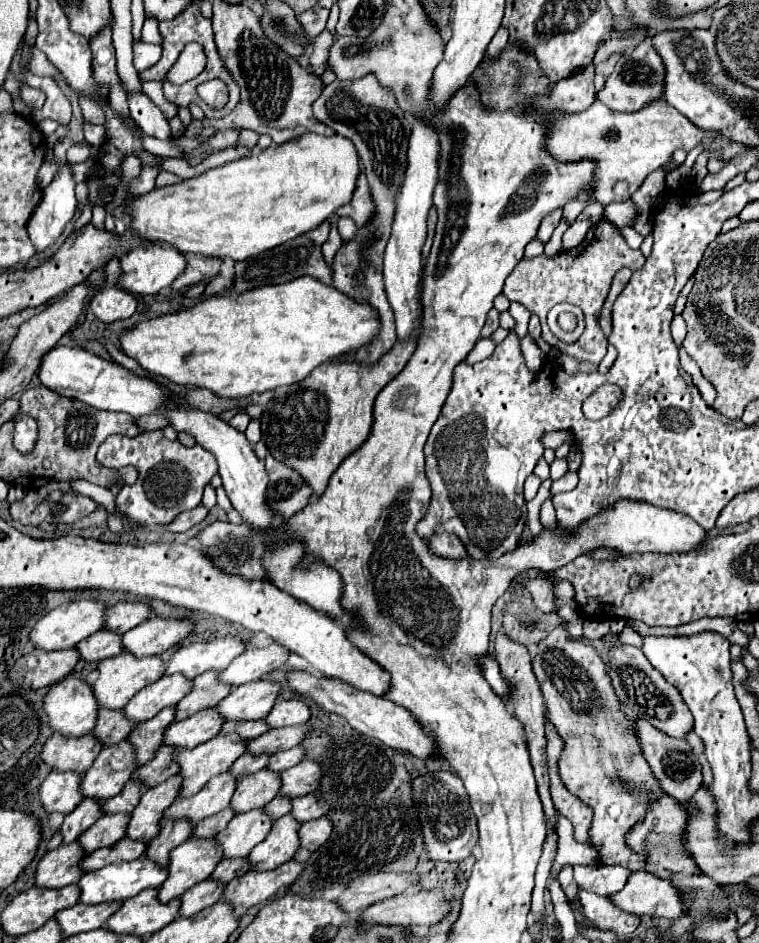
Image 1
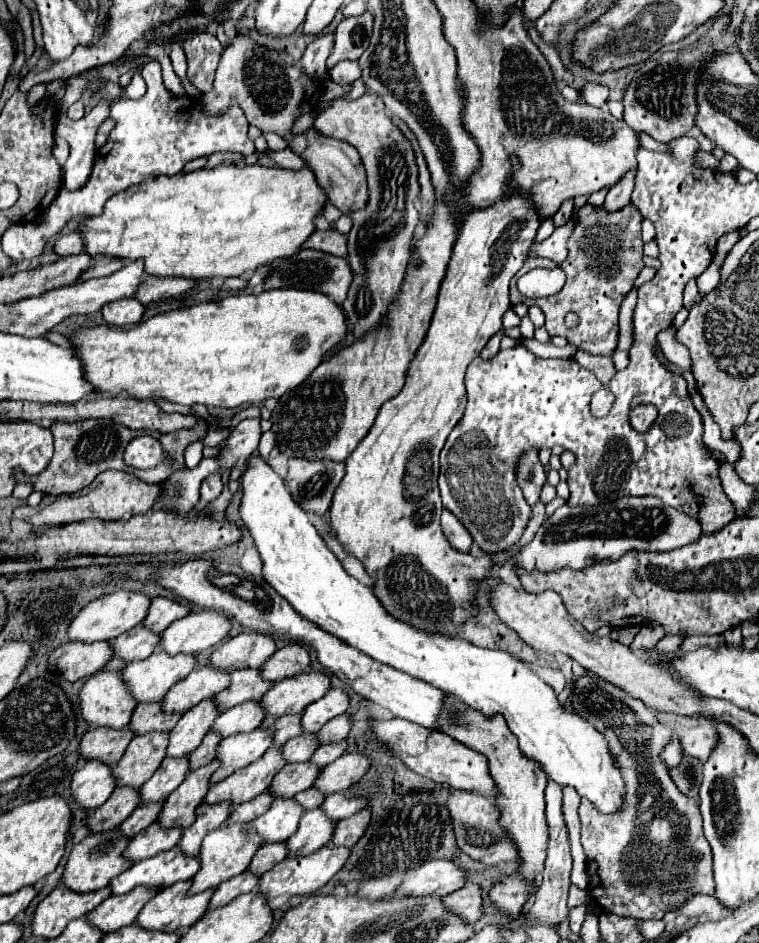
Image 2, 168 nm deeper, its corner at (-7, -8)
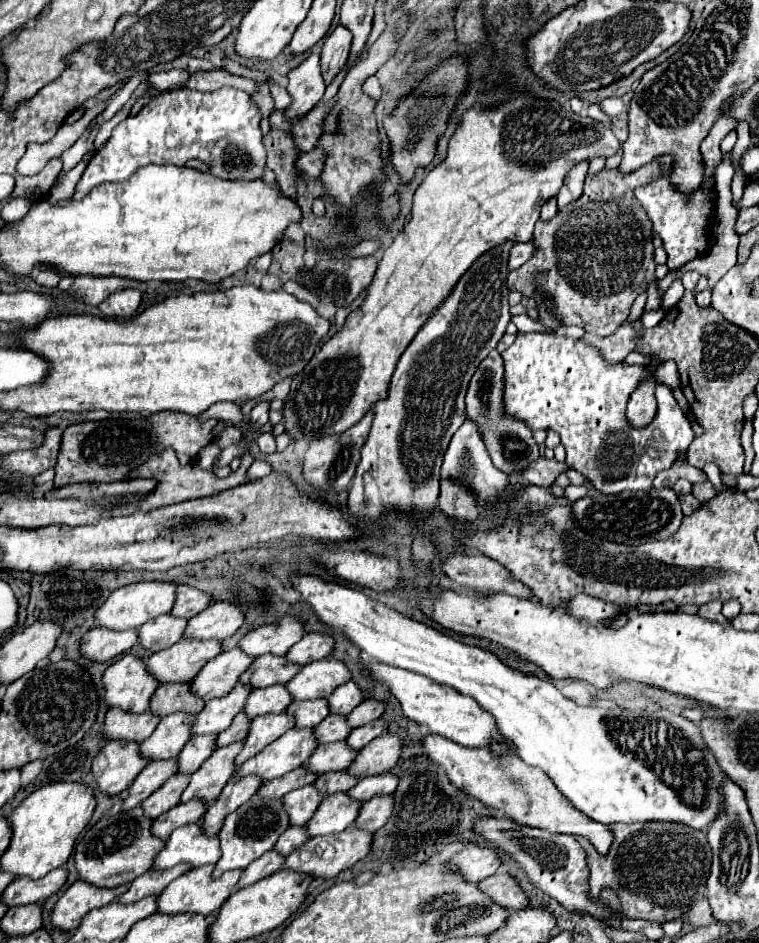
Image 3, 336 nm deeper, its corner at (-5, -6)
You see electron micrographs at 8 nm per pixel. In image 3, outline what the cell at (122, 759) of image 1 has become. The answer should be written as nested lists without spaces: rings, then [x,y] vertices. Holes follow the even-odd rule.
[[[172,713],[168,717],[162,717],[156,731],[140,743],[140,751],[154,761],[176,757],[192,737],[194,723],[196,715],[192,713]]]

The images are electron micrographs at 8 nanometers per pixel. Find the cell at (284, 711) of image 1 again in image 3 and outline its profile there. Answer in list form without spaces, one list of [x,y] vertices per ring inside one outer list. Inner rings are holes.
[[[348,681],[344,685],[340,685],[330,697],[328,697],[328,703],[330,703],[330,711],[332,713],[352,713],[352,709],[364,701],[364,693],[360,691],[360,687],[354,683],[354,681]]]

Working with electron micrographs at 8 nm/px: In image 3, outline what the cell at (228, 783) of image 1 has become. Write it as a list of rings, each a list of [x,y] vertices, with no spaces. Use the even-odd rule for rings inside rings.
[[[290,729],[272,745],[268,745],[268,749],[248,759],[236,771],[236,775],[256,773],[264,777],[264,781],[270,781],[304,765],[316,747],[318,741],[314,737],[314,729]]]

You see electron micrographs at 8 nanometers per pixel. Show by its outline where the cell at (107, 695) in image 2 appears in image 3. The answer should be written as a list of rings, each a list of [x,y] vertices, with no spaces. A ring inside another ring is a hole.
[[[130,653],[110,665],[104,673],[106,703],[130,713],[144,713],[152,693],[160,687],[160,681],[156,681],[146,669],[146,661]]]

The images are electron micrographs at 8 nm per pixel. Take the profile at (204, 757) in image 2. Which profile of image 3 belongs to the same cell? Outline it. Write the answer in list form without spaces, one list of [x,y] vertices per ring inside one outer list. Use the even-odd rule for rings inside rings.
[[[238,713],[234,717],[234,723],[218,735],[218,747],[224,747],[224,745],[234,743],[234,741],[242,741],[248,735],[250,721],[252,721],[252,717],[248,717],[246,713]]]

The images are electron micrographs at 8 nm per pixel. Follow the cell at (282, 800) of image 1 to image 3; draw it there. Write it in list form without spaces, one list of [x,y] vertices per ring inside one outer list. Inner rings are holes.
[[[344,769],[344,771],[332,771],[332,773],[320,775],[320,779],[314,783],[314,787],[328,795],[328,793],[336,793],[336,791],[348,791],[358,781],[360,781],[360,777],[356,777]]]

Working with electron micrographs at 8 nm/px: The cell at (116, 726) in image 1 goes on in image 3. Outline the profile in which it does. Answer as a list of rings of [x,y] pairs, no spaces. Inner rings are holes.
[[[164,683],[154,693],[150,711],[156,713],[158,717],[166,717],[166,715],[178,713],[178,711],[200,713],[200,709],[204,709],[204,705],[206,705],[204,699],[198,699],[192,693],[190,683]]]

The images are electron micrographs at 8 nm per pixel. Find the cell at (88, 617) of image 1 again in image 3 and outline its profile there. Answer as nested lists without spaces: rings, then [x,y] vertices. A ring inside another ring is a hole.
[[[140,581],[140,583],[130,583],[126,587],[116,589],[108,601],[96,611],[96,625],[114,629],[114,631],[124,631],[124,629],[138,629],[146,621],[170,613],[172,605],[176,601],[176,583],[172,581]]]

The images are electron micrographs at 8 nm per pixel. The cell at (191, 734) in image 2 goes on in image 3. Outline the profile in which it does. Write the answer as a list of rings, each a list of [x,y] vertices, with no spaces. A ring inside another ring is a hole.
[[[238,683],[226,697],[210,699],[206,707],[198,713],[198,723],[192,727],[192,735],[220,733],[228,725],[232,725],[234,717],[244,709],[244,701],[252,691],[250,685]]]

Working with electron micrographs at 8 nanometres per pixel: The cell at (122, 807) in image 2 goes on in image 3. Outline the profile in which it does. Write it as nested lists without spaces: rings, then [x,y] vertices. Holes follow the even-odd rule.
[[[178,757],[152,761],[148,767],[142,769],[142,773],[130,785],[130,795],[124,799],[122,809],[140,807],[148,795],[152,795],[168,777],[172,777],[176,773],[178,773]]]

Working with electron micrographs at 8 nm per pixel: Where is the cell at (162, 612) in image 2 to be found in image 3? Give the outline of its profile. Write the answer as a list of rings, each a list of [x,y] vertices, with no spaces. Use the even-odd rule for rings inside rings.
[[[180,585],[178,587],[178,599],[176,599],[174,609],[170,613],[176,615],[176,617],[186,617],[188,619],[188,617],[194,617],[194,613],[204,611],[212,601],[214,601],[212,595],[208,595],[200,589],[188,587],[188,585]]]

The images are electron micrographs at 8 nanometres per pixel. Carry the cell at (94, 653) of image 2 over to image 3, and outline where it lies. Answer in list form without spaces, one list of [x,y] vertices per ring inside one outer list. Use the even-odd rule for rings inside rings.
[[[94,627],[82,637],[82,657],[92,661],[110,661],[124,655],[138,641],[138,629],[110,631],[104,627]]]

